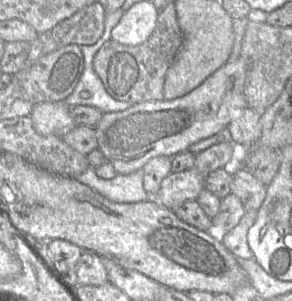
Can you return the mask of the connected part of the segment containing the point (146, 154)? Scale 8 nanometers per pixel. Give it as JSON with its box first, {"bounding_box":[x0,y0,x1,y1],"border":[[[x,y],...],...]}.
{"bounding_box":[94,58,247,175],"border":[[[238,58],[227,61],[182,97],[136,103],[123,111],[104,113],[94,127],[97,149],[116,173],[123,175],[141,169],[153,157],[173,157],[186,151],[192,144],[226,128],[238,112],[247,107],[243,92],[245,79],[245,64]]]}

